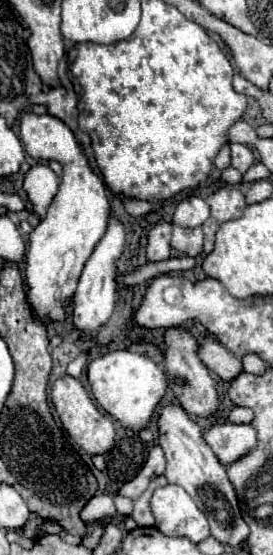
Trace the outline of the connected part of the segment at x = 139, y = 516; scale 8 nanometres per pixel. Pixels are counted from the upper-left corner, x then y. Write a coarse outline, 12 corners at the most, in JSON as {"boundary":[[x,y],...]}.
{"boundary":[[164,477],[148,485],[136,499],[132,519],[140,527],[152,527],[154,515],[150,511],[150,497],[156,487],[166,485]]}

